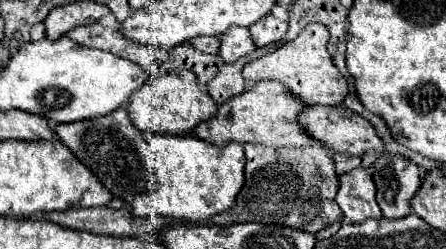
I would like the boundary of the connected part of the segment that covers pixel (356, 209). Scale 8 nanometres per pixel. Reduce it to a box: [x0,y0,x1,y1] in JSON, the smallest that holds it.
[337,167,383,223]

